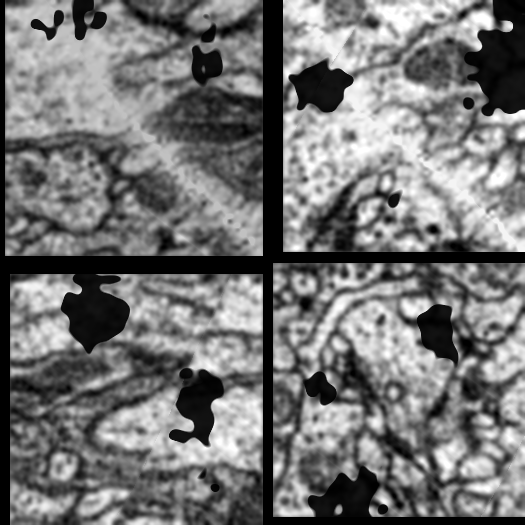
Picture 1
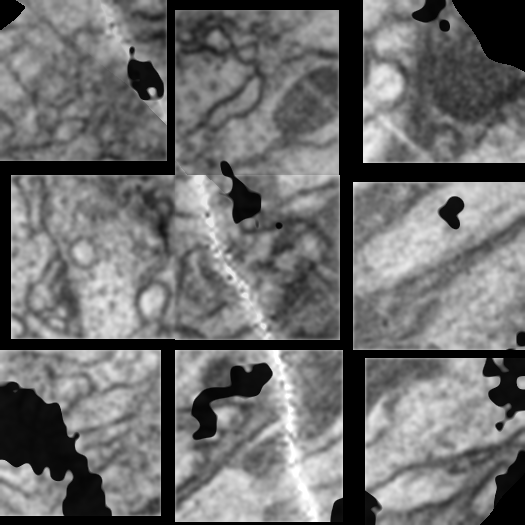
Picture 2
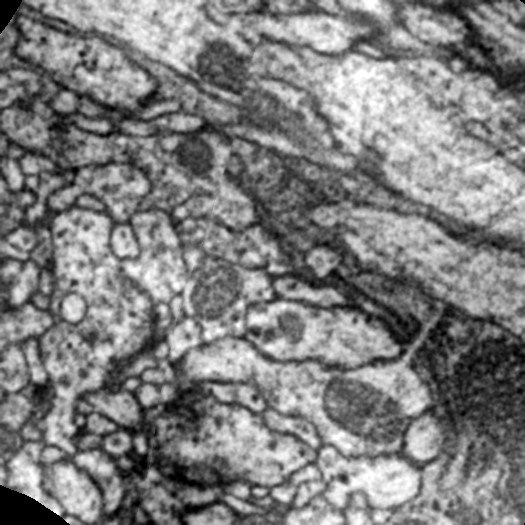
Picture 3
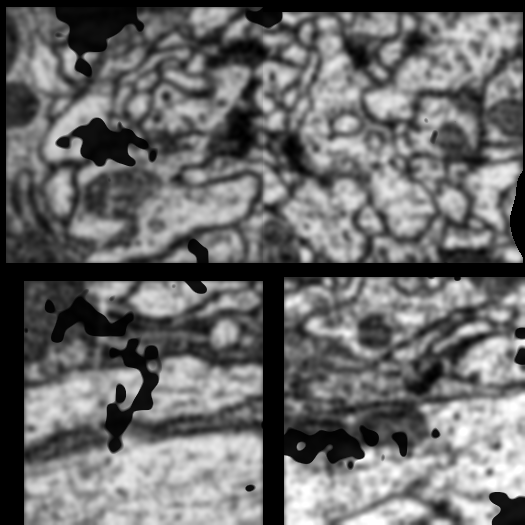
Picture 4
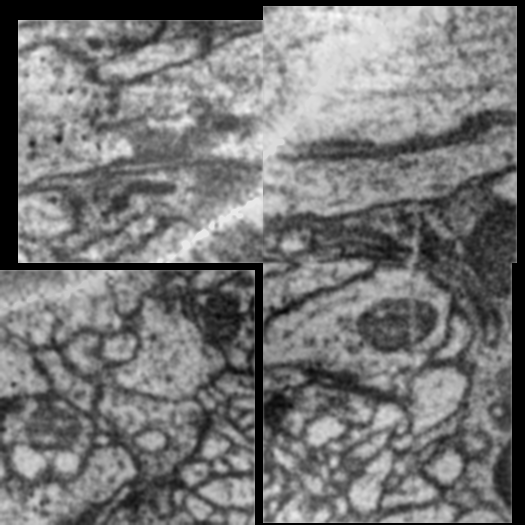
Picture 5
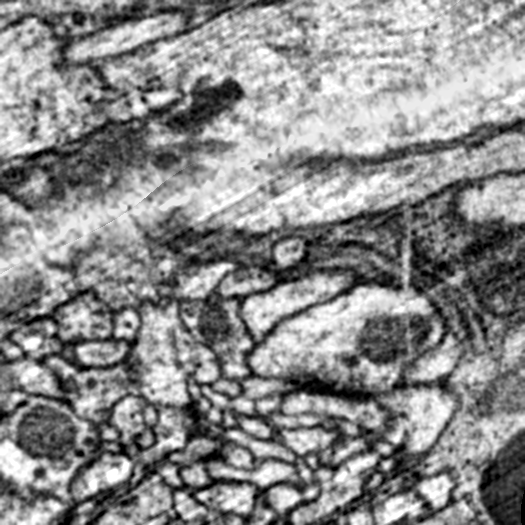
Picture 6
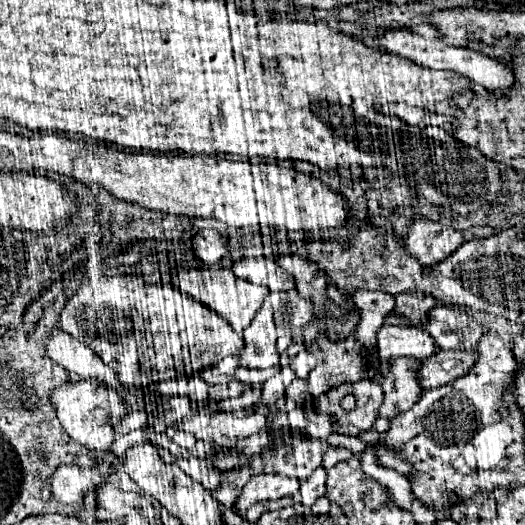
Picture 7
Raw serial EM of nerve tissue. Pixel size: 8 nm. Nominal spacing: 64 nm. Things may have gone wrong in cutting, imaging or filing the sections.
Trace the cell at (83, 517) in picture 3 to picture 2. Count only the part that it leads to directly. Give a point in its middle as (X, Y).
(26, 69)

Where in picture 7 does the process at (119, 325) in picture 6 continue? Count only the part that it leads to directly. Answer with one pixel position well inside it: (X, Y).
(375, 306)

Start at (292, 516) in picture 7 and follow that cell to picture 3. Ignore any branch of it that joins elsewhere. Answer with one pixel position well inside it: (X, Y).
(100, 467)

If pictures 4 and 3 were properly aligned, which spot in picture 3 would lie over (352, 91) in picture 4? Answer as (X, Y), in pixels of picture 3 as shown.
(71, 362)

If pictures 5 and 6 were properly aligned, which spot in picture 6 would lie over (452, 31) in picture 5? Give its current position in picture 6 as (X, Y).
(460, 31)

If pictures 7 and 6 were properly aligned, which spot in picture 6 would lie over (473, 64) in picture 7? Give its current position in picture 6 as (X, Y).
(76, 50)

